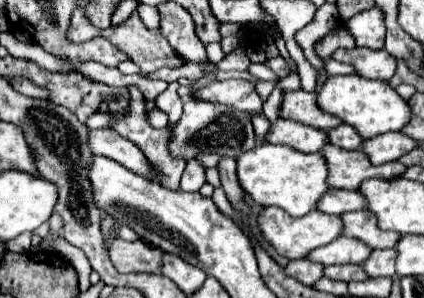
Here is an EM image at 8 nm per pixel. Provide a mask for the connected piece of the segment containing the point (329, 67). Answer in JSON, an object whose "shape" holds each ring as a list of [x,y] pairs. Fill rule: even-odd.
{"shape":[[[330,60],[324,64],[324,70],[328,76],[334,76],[334,74],[352,74],[354,68],[348,66],[348,64],[342,64],[342,62],[336,62],[336,60]]]}

